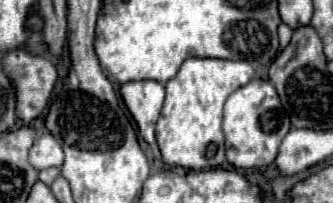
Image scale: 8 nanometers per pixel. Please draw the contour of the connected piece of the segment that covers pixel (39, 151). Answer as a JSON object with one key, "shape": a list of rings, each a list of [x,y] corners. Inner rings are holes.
{"shape":[[[46,133],[34,141],[28,159],[36,171],[42,171],[48,167],[62,167],[64,151],[62,147],[58,147],[58,141],[50,133]]]}

